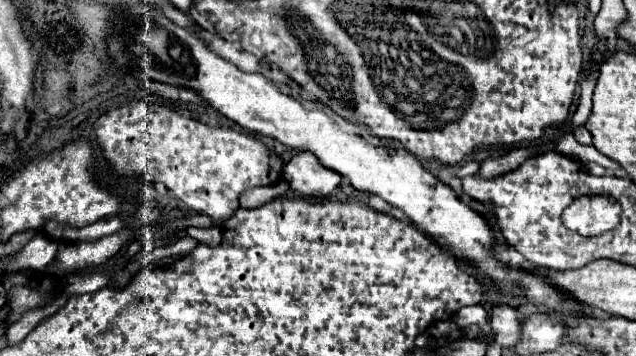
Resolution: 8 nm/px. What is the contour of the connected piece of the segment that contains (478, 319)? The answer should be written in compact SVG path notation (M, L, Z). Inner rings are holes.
M482 305L466 306L461 308L454 316L459 328L464 329L471 324L486 328L488 313Z

